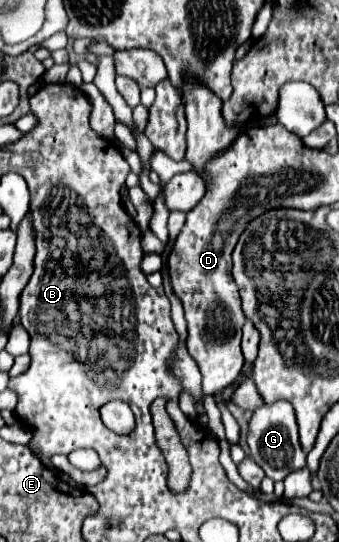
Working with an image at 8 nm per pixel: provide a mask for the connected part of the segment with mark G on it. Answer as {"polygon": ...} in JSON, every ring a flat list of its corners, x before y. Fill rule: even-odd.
{"polygon":[[281,400,273,406,261,406,253,412,249,422,249,436,247,444,251,448,251,458,265,470,265,476,271,480,283,480,293,470,301,470,305,466,305,452,301,450,295,410,289,402]]}

